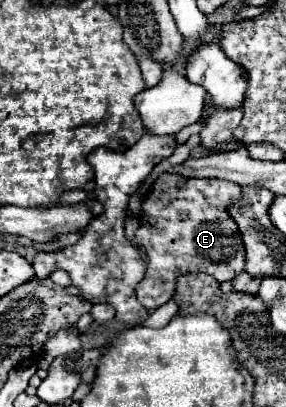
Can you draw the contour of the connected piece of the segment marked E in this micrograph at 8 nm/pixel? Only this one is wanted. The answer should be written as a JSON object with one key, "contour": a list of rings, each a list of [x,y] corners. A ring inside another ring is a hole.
{"contour":[[[161,173],[143,201],[143,219],[133,241],[149,255],[149,267],[143,281],[137,285],[137,299],[147,309],[157,309],[171,299],[171,283],[175,277],[191,271],[201,271],[215,277],[219,283],[233,281],[235,275],[245,271],[245,247],[241,231],[229,209],[243,195],[241,185],[223,179],[185,179],[177,173]]]}

